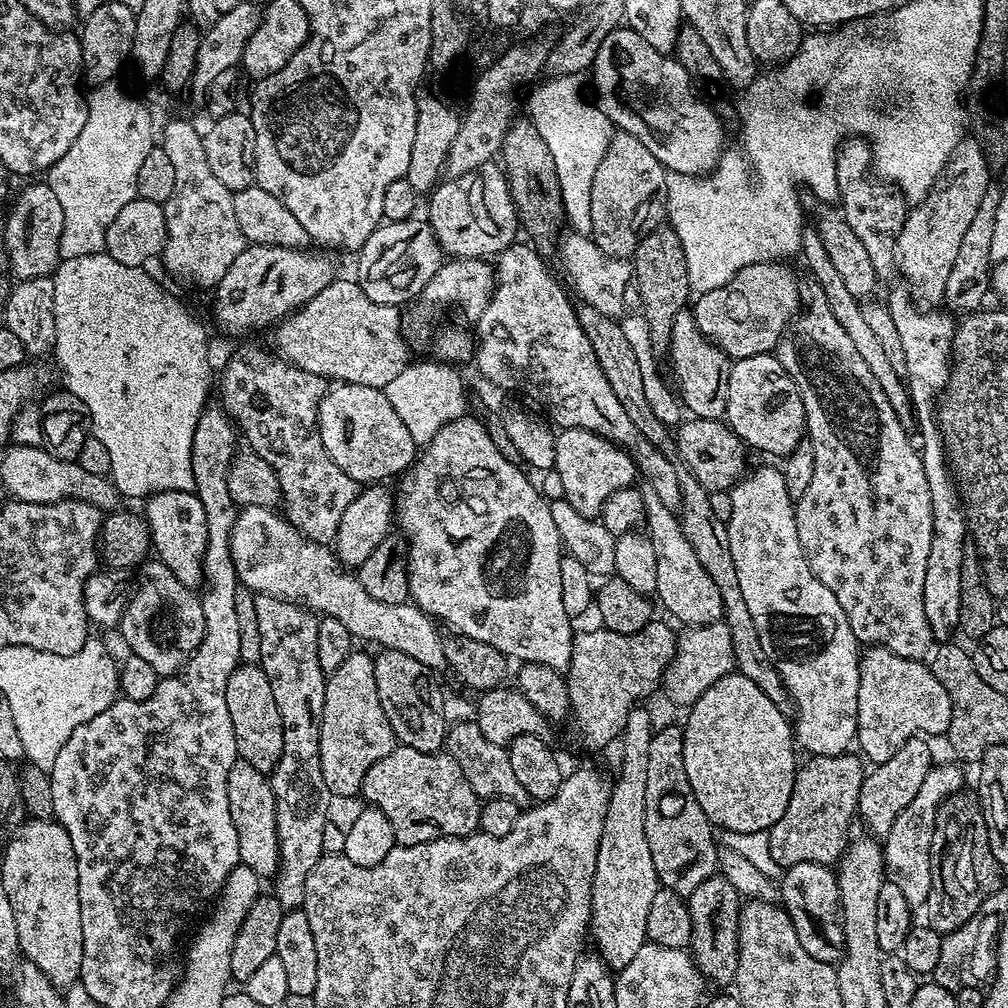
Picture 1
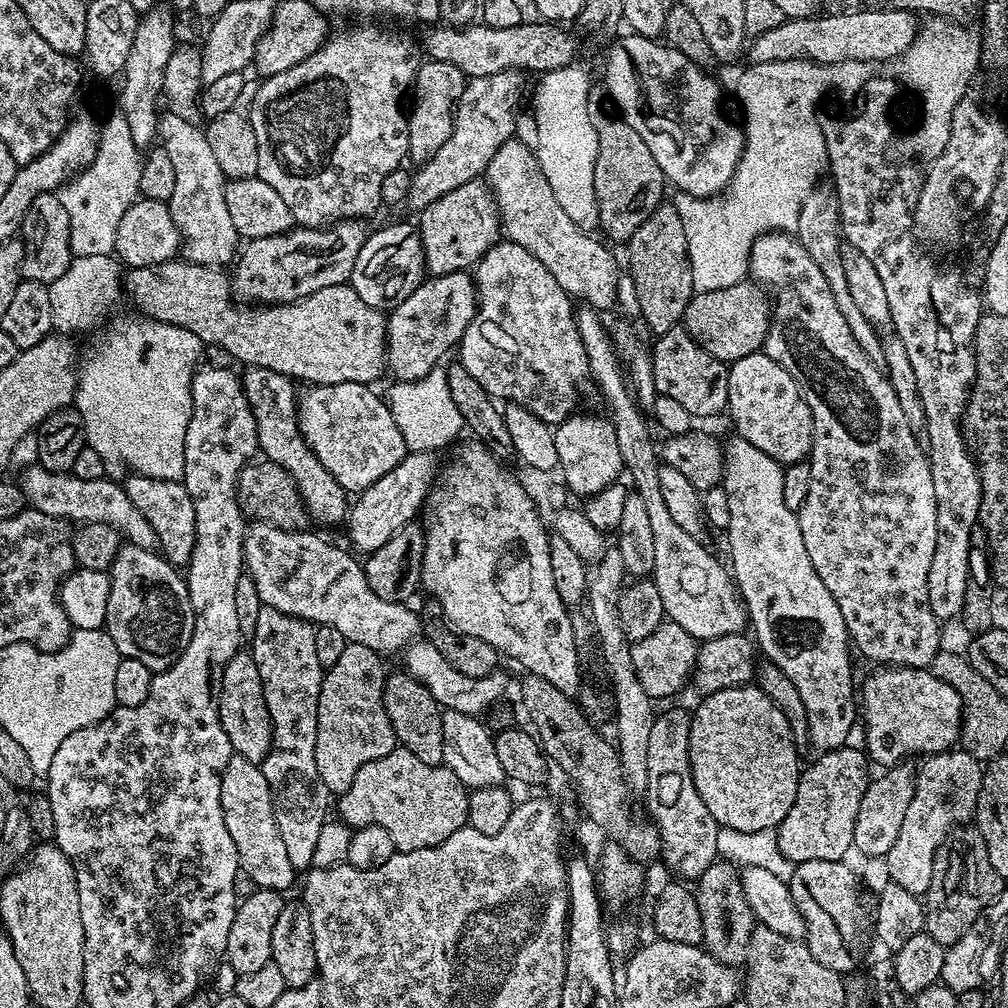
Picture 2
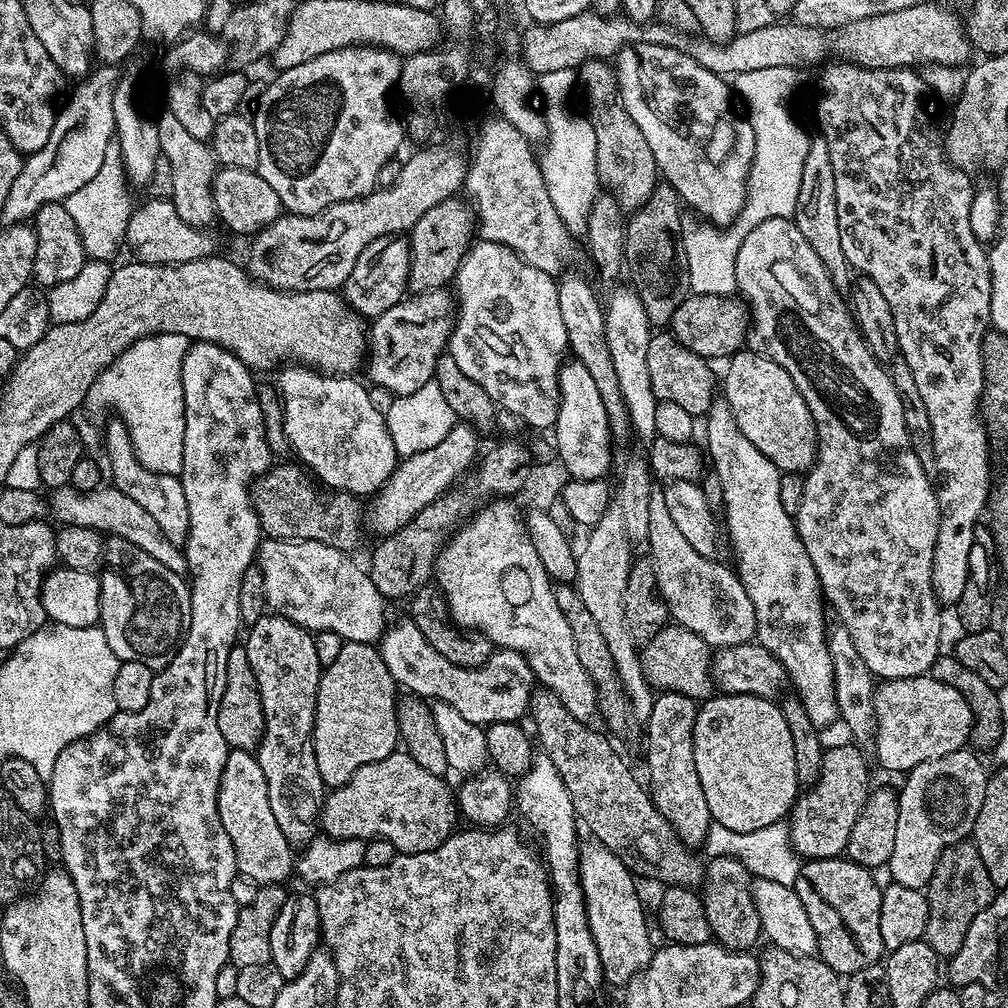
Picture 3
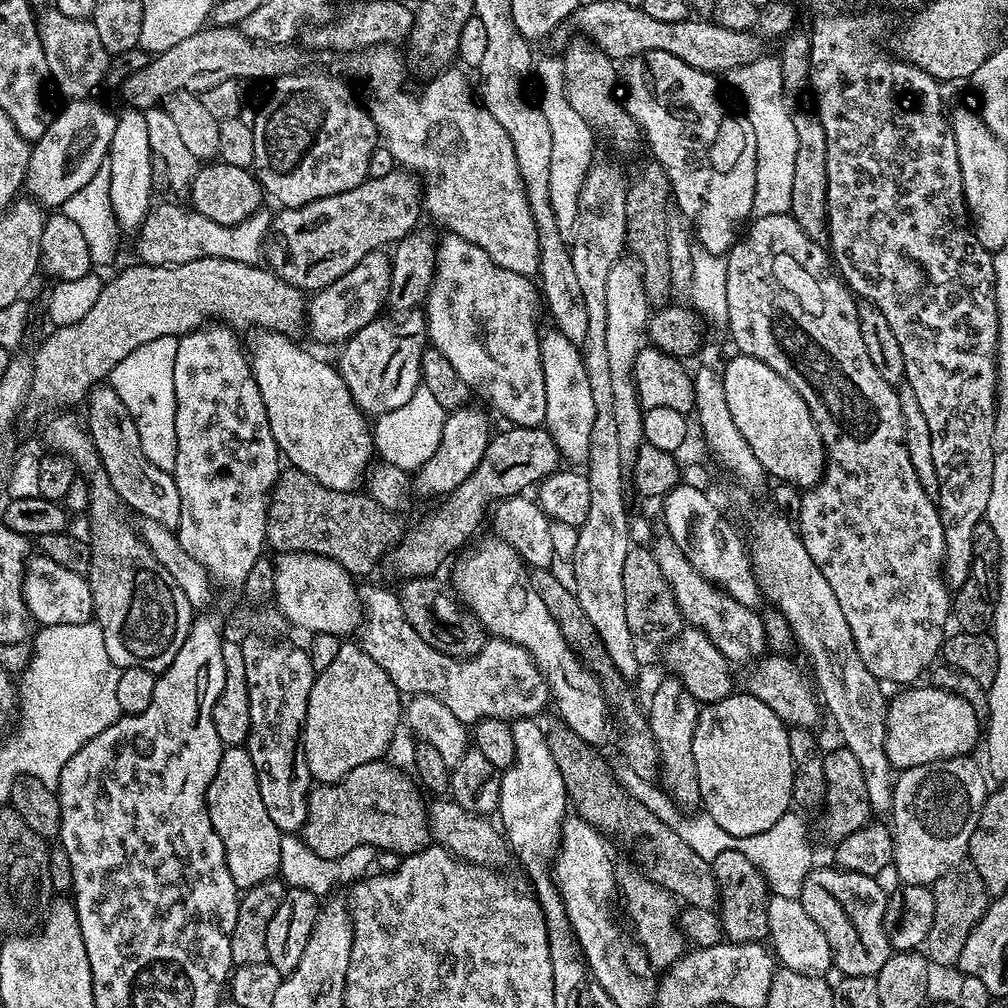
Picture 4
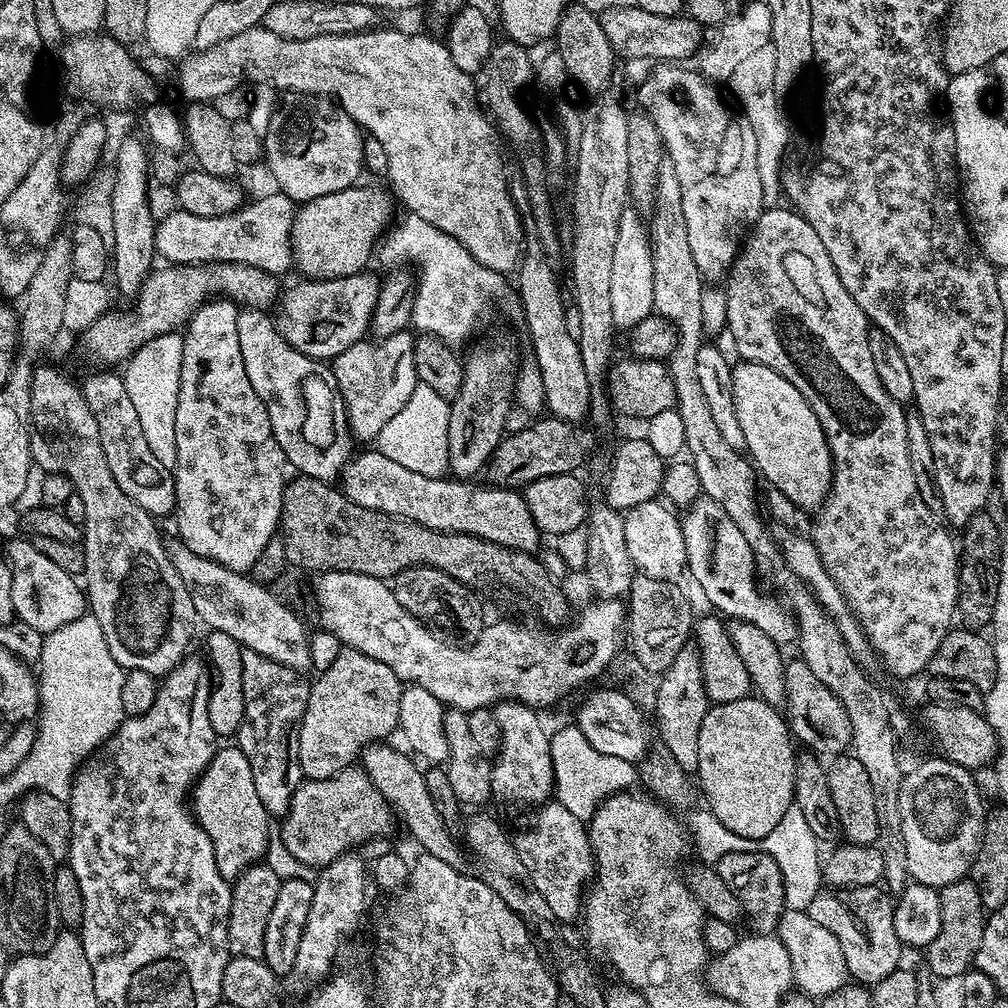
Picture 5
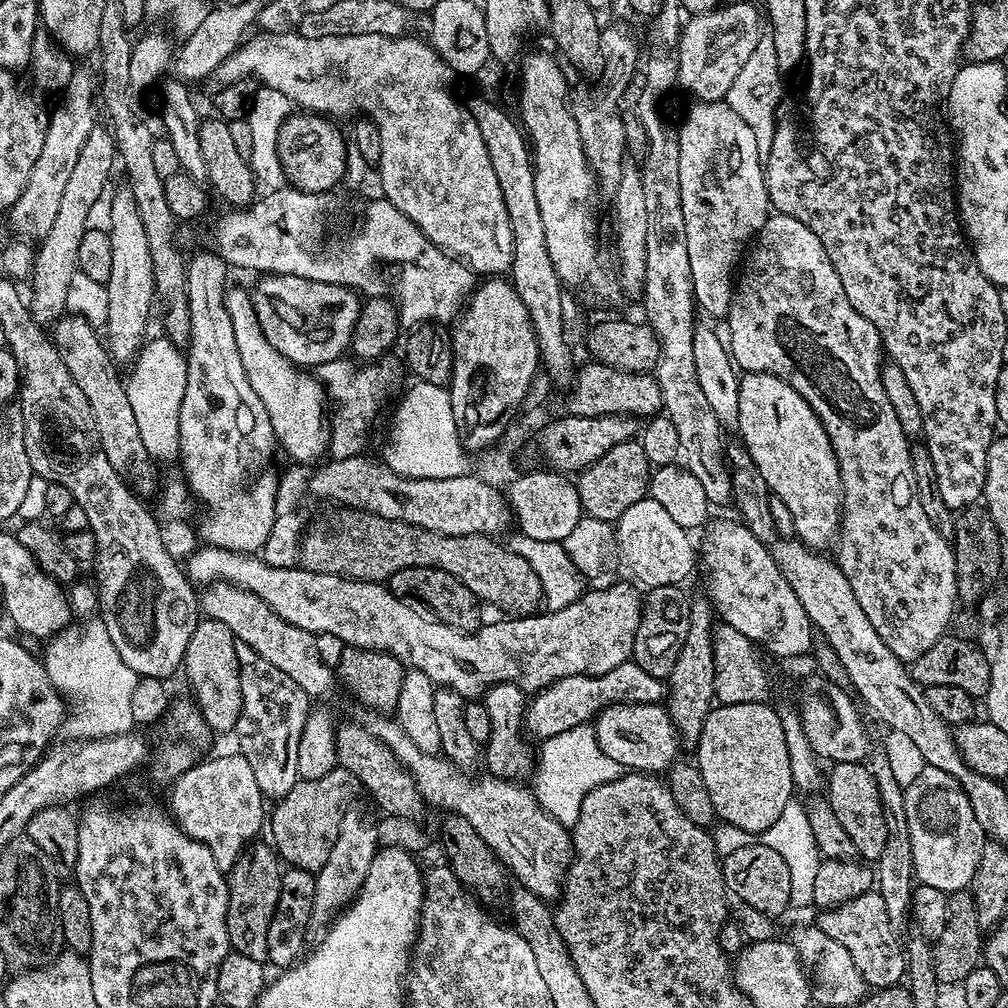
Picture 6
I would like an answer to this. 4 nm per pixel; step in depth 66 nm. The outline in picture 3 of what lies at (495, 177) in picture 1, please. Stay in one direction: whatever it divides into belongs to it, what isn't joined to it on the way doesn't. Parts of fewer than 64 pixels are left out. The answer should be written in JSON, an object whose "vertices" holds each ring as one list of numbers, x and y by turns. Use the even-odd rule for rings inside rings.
{"vertices":[[453,198,438,202,438,206,434,206,434,210,426,210,426,214,422,214,422,218,414,222,411,232,407,233,412,263,408,275,408,288,413,293,429,292,451,285,455,281,462,258,474,240,474,213,471,207,461,200]]}

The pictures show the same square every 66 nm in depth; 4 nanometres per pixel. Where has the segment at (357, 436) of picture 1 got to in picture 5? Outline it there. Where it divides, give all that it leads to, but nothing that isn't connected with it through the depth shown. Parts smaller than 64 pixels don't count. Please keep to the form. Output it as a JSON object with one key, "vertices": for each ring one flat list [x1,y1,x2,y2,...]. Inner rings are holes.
{"vertices":[[241,307,236,313,238,326,238,346,242,352,242,366,246,368,246,378,250,380,250,386,254,388,254,394,266,406,266,414,270,418,270,426,278,446,284,452,285,461,297,468,300,476,308,476,311,480,323,480,332,482,344,471,345,464,353,455,354,441,348,431,348,417,343,407,336,406,320,420,324,428,328,428,328,441,321,448,312,445,312,368,314,362,308,356,294,350,284,341,277,327,268,321,267,311,259,308]]}

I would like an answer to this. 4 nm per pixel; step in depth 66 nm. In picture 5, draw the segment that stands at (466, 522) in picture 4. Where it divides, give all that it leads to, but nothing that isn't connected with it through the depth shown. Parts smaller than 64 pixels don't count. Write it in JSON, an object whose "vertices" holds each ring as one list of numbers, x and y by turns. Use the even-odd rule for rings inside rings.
{"vertices":[[536,418,533,424,520,428,516,433,505,435,490,461,490,472,497,485,513,490,523,489,538,478,567,476,584,464,592,448,592,436,586,429,566,420]]}

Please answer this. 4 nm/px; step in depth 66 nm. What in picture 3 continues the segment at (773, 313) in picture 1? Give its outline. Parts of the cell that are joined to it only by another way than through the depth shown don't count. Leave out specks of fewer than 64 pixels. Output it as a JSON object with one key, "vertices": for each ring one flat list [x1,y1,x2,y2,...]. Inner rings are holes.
{"vertices":[[688,294,685,295,682,306,674,310,674,318,670,322,670,335,694,354,705,358,727,358,741,351,745,347,744,339,749,339,748,309,740,298]]}

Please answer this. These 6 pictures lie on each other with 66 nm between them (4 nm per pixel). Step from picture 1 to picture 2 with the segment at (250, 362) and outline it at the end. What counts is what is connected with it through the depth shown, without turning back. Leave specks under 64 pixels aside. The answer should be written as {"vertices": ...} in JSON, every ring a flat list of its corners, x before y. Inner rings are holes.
{"vertices":[[249,367,248,373,243,373,242,383,246,402,254,414,254,422,258,430,259,451,269,460,273,460,282,470,294,478,298,490,304,499,304,505,309,517,320,524,340,524,345,523,350,507,349,493,344,491,344,487,318,462,314,450,304,441,304,435,300,433,298,423,298,391,297,385,292,377,283,376,274,370,265,368]]}

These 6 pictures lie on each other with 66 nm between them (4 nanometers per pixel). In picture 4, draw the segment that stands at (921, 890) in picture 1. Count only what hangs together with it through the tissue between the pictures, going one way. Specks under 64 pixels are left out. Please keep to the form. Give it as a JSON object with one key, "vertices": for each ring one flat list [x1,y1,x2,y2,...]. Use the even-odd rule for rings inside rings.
{"vertices":[[971,755,955,756,954,759,906,768,897,775,899,778,897,782,895,779,892,788,892,799,894,798,892,868,894,872,896,870,897,881,900,884,931,887,942,874,952,871,967,859,970,838,980,827,982,810,990,791,985,769,974,759,976,758]]}

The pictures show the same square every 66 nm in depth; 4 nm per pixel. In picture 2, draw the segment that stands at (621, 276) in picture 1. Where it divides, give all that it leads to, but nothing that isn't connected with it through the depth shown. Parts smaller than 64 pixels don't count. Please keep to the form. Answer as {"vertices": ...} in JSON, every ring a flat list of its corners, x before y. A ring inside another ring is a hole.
{"vertices":[[513,138,506,141,498,152,494,154,494,158,490,163,488,163,486,183,493,200,496,201,496,211,500,214,503,235,511,240,512,243,522,246,526,250,530,250,530,254,534,254,534,258,538,258,538,262,542,262,542,266,546,266,546,270,550,270,550,274,554,274,554,282,558,282,558,286,562,286,562,290,567,292,573,301,583,302,585,305,597,310,605,310,604,308,610,307,611,304,615,302,616,291,620,288,620,272,622,276,621,265,620,268,616,265,616,260,612,257,611,250,607,248,607,246,609,247,607,243,604,243,605,245,599,244,594,238,595,235,583,232,583,230,569,218,566,210,562,210,562,206,558,206,558,198,554,198,554,190,550,190,550,182,546,182,546,174,542,174,540,163,536,161,536,153,529,145,527,148,527,146,520,141,520,138]]}

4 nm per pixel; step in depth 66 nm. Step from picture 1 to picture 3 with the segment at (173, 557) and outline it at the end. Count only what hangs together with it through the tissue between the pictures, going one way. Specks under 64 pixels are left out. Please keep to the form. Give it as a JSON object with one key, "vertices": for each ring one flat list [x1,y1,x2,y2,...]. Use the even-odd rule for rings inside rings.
{"vertices":[[112,418,104,428,104,452,109,456,108,464,112,467,111,487,122,490,122,494,128,495,133,502,138,502,142,510,147,510,154,522,158,522,162,534,170,538,170,542,183,545,190,530,190,510,186,506,186,494,182,491,179,476,146,470,142,462,138,462,134,446,128,437,128,428,119,418]]}

